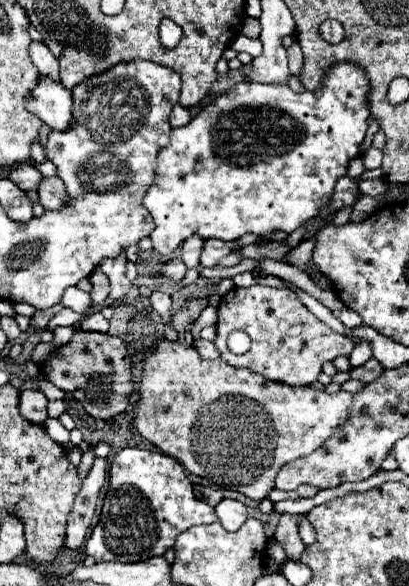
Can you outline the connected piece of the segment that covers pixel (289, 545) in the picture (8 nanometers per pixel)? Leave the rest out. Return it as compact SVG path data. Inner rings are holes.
M281 513L279 525L275 529L275 539L279 541L279 545L285 549L289 559L299 559L299 555L303 553L305 545L299 537L299 521L303 519L303 515L291 515L291 513Z

